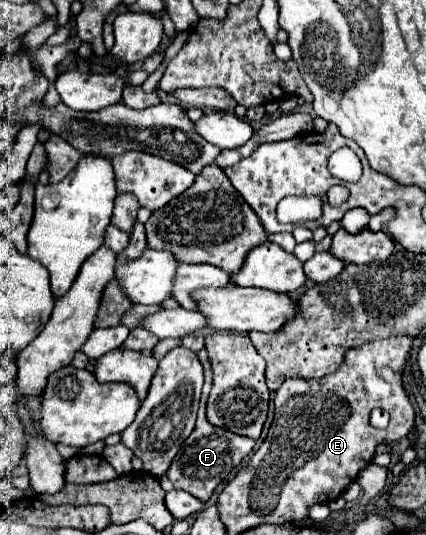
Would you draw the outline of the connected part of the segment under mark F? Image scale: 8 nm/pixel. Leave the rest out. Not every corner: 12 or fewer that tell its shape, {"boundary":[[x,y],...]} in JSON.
{"boundary":[[198,353],[204,389],[196,427],[166,477],[200,501],[254,449],[206,421],[212,369]]}

